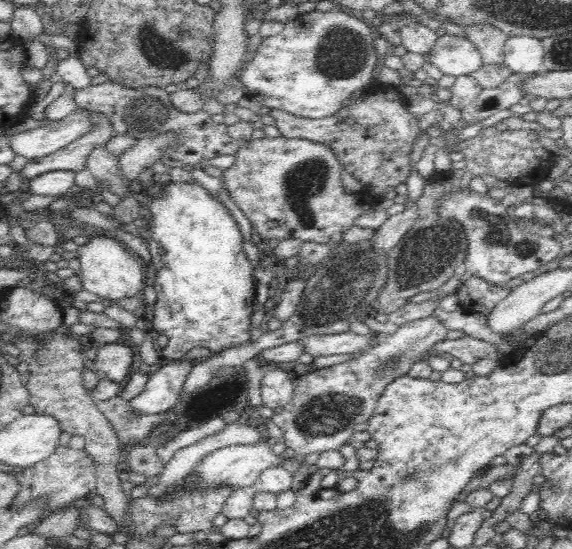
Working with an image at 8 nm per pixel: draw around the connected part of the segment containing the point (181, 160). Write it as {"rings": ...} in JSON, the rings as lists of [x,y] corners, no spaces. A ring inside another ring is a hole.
{"rings":[[[111,81],[93,84],[87,89],[74,92],[77,107],[106,115],[119,135],[140,140],[153,139],[160,134],[171,134],[173,145],[165,147],[161,156],[161,163],[168,168],[184,169],[187,166],[204,168],[216,157],[236,155],[241,142],[229,137],[224,123],[215,123],[211,115],[203,110],[195,113],[179,111],[173,105],[170,95],[171,93],[168,93],[165,88],[156,85],[125,87]]]}

